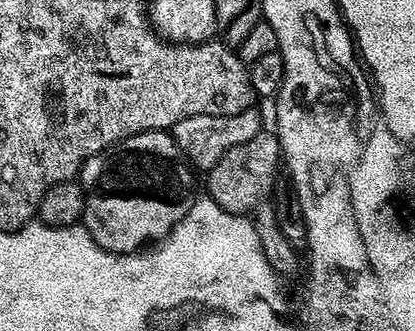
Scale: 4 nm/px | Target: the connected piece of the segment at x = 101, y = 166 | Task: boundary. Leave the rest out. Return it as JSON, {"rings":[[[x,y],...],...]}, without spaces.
{"rings":[[[169,131],[141,132],[138,136],[129,136],[113,150],[93,156],[82,169],[80,183],[86,193],[86,209],[81,223],[105,251],[137,253],[146,239],[169,236],[174,227],[186,217],[196,199],[193,174],[191,165],[180,155],[178,145]]]}

